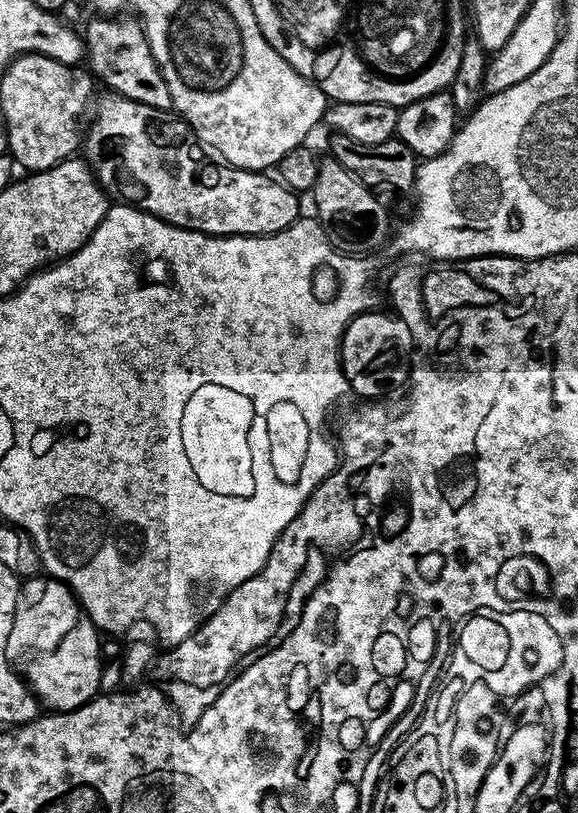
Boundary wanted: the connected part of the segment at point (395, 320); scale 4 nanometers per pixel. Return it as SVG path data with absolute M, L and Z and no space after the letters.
M372 311L360 313L345 328L340 342L340 368L351 391L378 400L407 383L414 345L411 330L399 315Z

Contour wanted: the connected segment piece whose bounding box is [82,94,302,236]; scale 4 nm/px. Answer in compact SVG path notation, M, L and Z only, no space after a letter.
M104 95L108 96L101 98L100 105L99 100L95 105L94 115L91 117L92 125L91 120L87 125L86 135L82 140L82 156L88 161L101 188L109 197L134 208L141 208L167 224L204 232L207 236L272 236L301 219L301 197L283 180L271 180L268 177L271 175L264 172L233 168L223 162L211 164L208 161L209 153L198 143L191 126L179 115L169 114L163 108L139 104L125 96Z

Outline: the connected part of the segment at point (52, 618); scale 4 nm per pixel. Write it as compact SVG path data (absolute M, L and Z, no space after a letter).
M41 577L26 580L20 587L7 652L12 658L17 654L25 683L47 709L73 712L99 693L102 638L75 593L55 577Z

